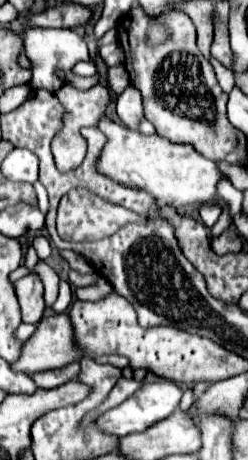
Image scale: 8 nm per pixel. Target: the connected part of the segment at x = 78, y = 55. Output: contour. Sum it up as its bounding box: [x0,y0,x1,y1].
[23,29,89,91]

